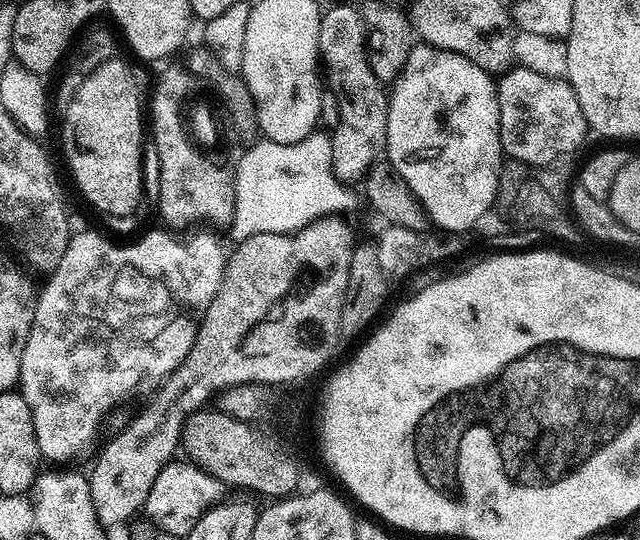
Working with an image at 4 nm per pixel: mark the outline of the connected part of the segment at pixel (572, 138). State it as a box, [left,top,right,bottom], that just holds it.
[496,66,590,165]

